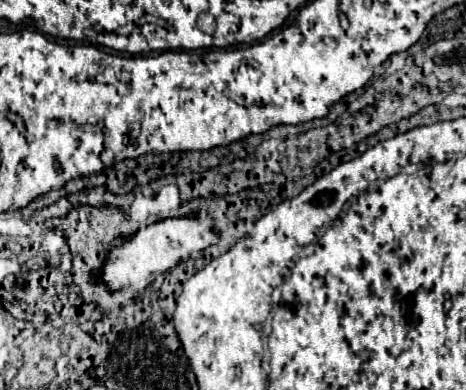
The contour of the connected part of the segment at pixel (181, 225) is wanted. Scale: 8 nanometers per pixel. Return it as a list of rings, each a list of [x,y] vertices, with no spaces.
[[[202,215],[192,219],[164,219],[142,231],[132,239],[118,239],[112,253],[102,265],[102,279],[110,291],[124,291],[130,297],[136,297],[146,285],[154,281],[154,275],[174,267],[178,261],[188,259],[194,251],[204,251],[214,243],[212,225]]]

